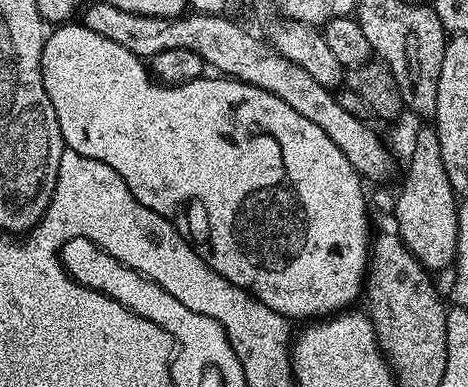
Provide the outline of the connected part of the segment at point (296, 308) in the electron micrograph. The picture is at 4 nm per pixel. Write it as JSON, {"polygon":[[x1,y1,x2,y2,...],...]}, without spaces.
{"polygon":[[61,23,57,29,45,38,43,55,41,56,41,74,43,87,47,91,47,99,51,99,51,107,55,107,55,115,59,123,61,138,66,149,75,151,87,159,99,159,99,163,107,163,111,171,115,171,127,183,131,195,143,203,143,207,151,207,159,215,163,215,177,228,179,235,189,244,223,279,235,283,235,287,246,289,255,299,259,299,271,311,283,315,294,322,308,322,310,319,324,319,350,308,356,297,360,298,363,286,367,281,367,270,371,256,371,232,369,233,369,213,365,210,365,189,360,173,351,167,347,155,327,139,323,127,315,127,311,119,303,119,295,107,287,107,283,99,271,95,254,85,235,81,224,75,202,75,183,81,179,85,170,85,156,80,146,62,136,57,127,47,119,47,111,39,103,39,103,35,95,35,95,31,80,23]]}

